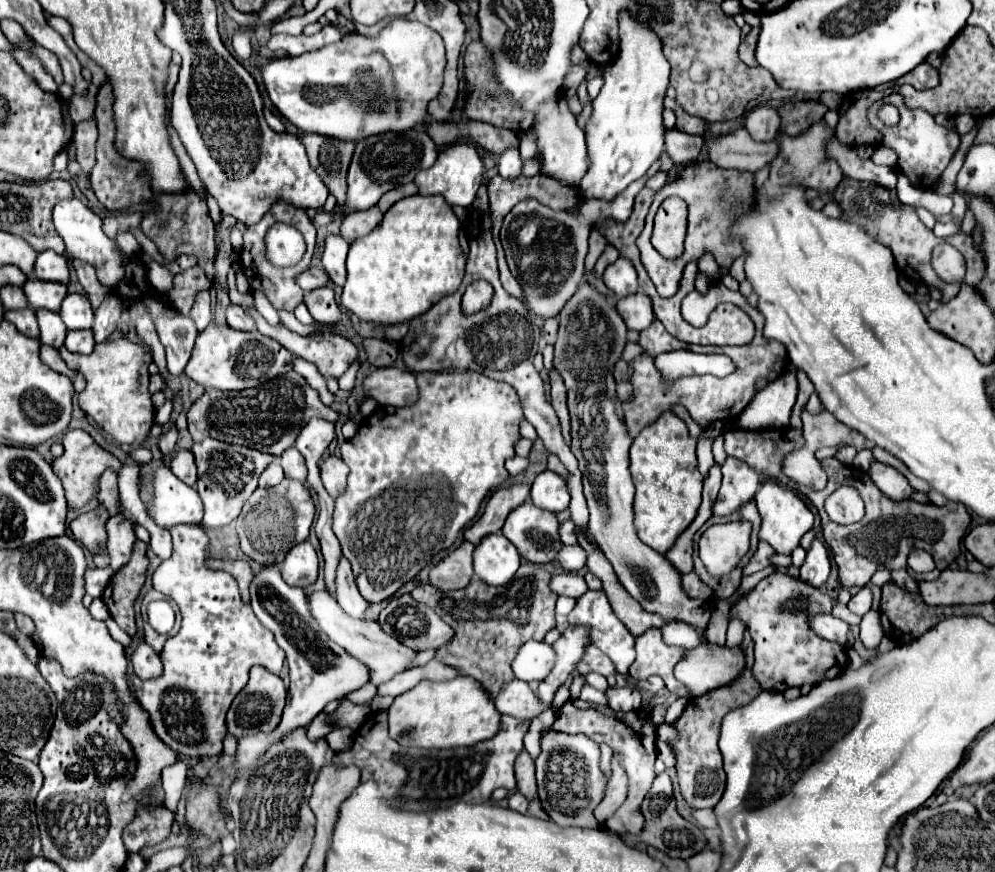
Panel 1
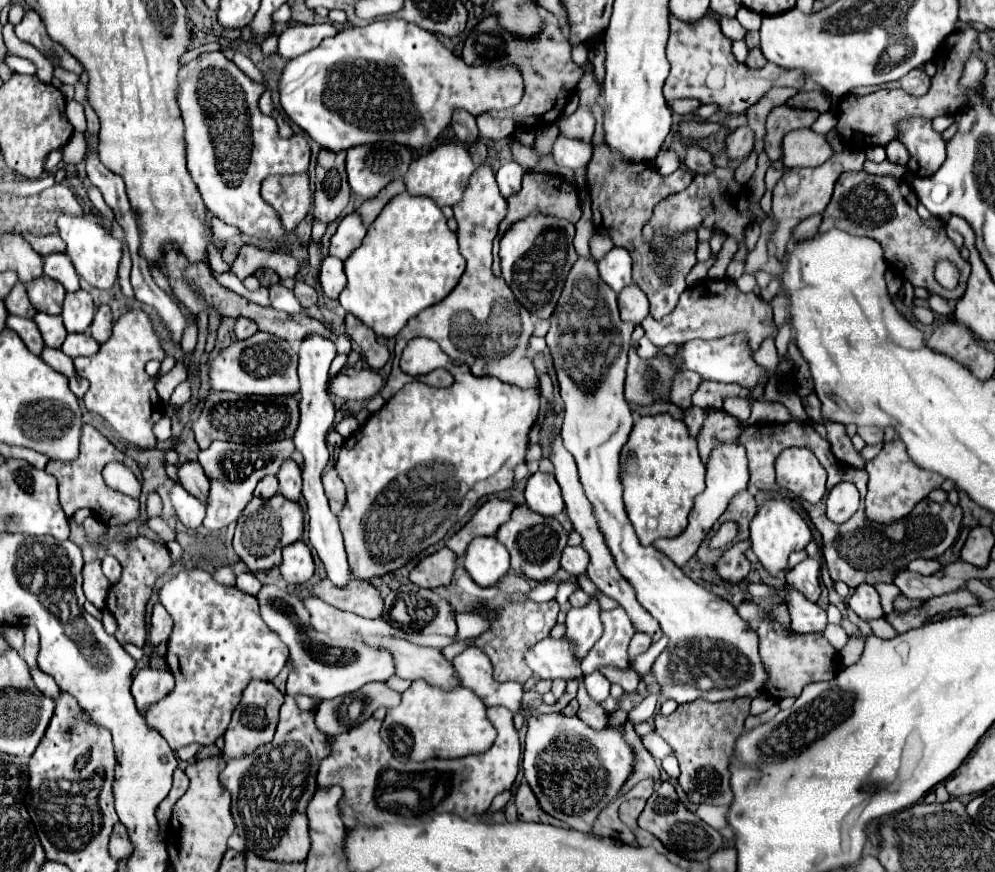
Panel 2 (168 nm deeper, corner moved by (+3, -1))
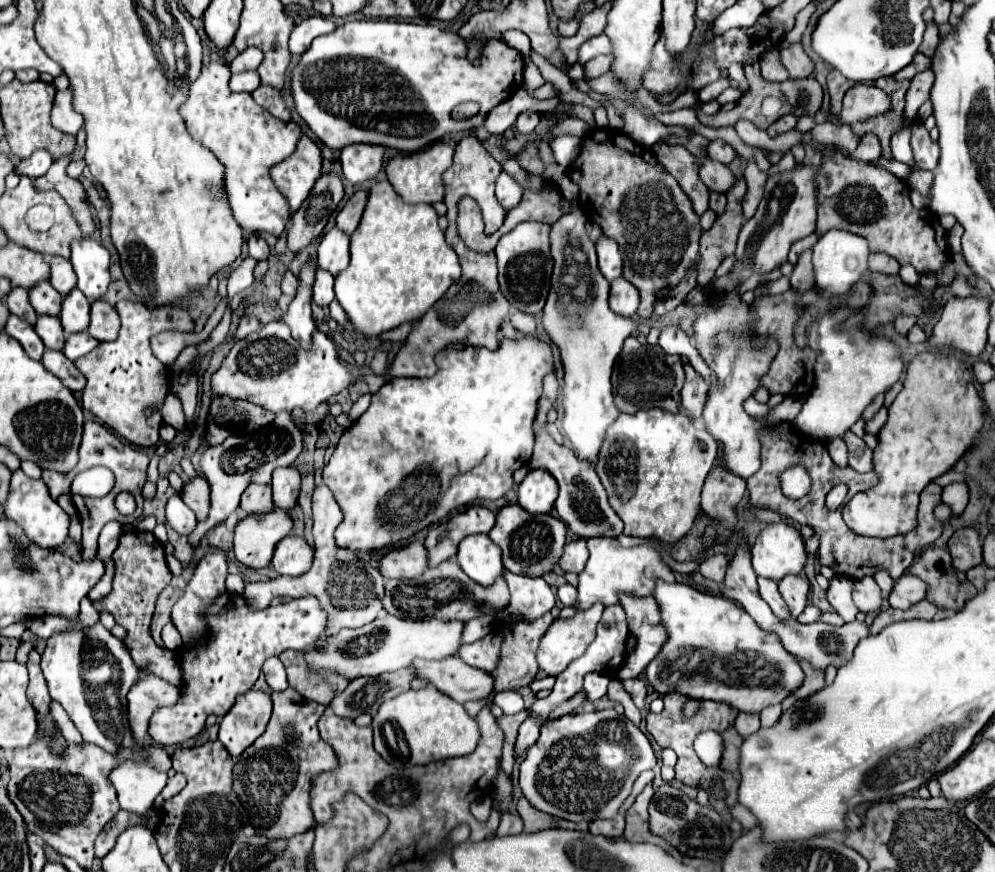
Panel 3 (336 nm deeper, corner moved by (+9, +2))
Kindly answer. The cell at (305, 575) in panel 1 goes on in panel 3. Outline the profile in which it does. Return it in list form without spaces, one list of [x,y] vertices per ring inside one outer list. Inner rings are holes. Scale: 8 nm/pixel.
[[[286,536],[276,544],[272,566],[282,576],[302,576],[312,564],[314,550],[304,538]]]

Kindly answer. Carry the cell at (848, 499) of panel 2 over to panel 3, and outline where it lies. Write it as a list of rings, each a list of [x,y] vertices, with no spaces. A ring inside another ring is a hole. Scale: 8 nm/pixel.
[[[836,484],[826,496],[826,508],[828,510],[838,510],[842,506],[844,498],[846,498],[846,492],[848,492],[846,484]]]

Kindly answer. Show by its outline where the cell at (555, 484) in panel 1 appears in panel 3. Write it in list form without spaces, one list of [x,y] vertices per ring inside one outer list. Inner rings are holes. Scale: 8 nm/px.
[[[530,470],[518,488],[518,504],[530,514],[546,514],[558,496],[558,484],[546,470]]]

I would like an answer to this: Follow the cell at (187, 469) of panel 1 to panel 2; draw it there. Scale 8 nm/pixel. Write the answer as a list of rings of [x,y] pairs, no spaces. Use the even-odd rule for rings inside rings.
[[[198,461],[182,463],[180,469],[178,469],[178,477],[180,477],[180,483],[182,483],[184,489],[188,489],[196,499],[206,503],[206,499],[208,499],[208,483],[206,483],[204,469],[200,467]]]

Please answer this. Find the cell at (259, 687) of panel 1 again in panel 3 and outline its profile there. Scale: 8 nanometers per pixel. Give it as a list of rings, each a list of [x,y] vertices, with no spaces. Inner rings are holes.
[[[246,690],[220,722],[218,740],[230,756],[240,756],[264,730],[270,720],[272,698],[262,690]]]

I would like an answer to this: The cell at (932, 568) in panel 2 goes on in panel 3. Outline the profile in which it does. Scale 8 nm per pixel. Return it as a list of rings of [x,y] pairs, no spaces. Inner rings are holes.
[[[926,548],[910,566],[910,574],[926,580],[930,584],[926,596],[946,610],[964,608],[978,594],[966,574],[952,566],[948,550],[942,548]]]

